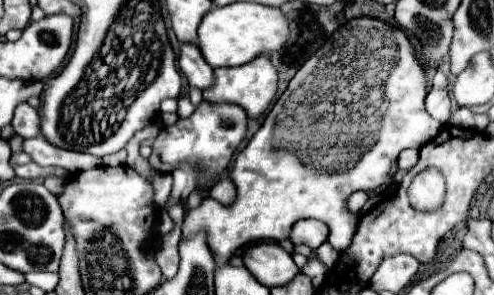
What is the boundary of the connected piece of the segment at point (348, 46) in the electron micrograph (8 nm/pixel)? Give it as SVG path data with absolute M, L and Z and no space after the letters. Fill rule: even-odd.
M355 17L345 27L339 27L321 45L321 49L317 49L301 65L301 69L289 81L287 91L265 117L261 129L237 155L231 169L231 179L237 185L237 201L231 207L225 207L213 199L203 199L199 207L185 215L183 237L205 229L215 261L225 265L229 257L247 243L283 241L289 237L295 221L319 219L329 227L331 247L343 253L351 245L359 221L359 215L349 211L347 197L355 191L377 191L389 185L397 169L399 153L409 147L421 149L441 131L441 123L425 111L427 93L427 69L419 63L415 49L403 29L389 27L385 21L375 17Z

